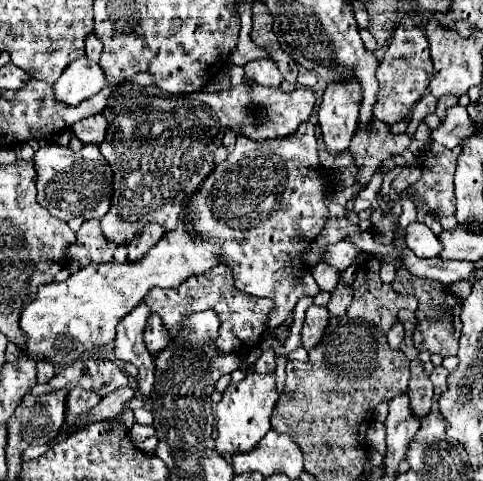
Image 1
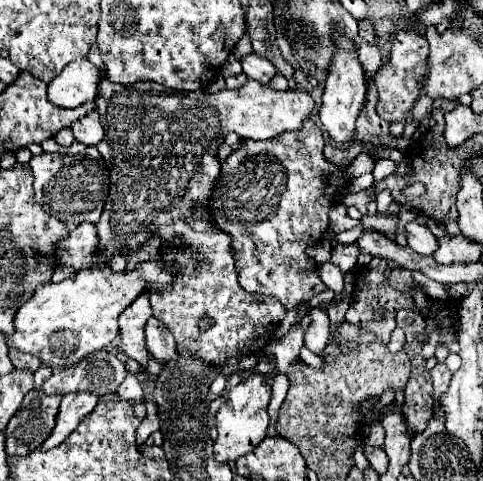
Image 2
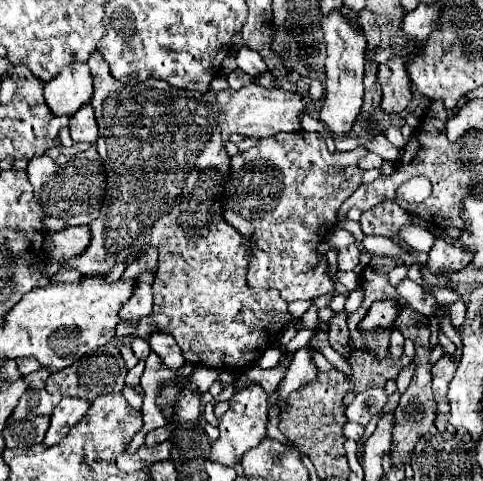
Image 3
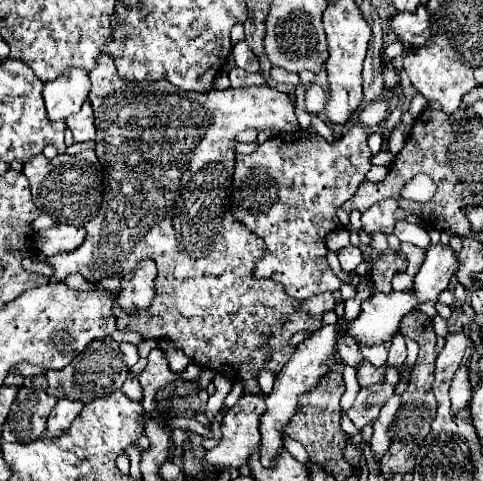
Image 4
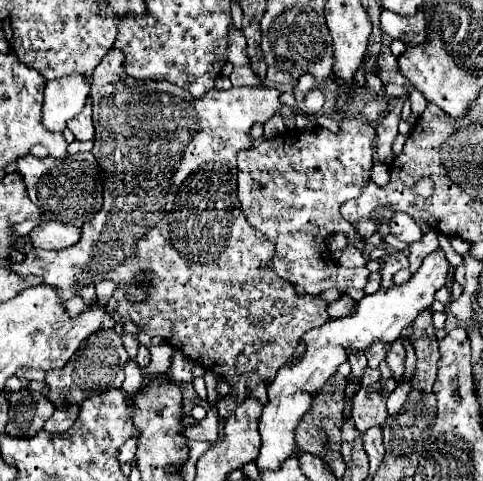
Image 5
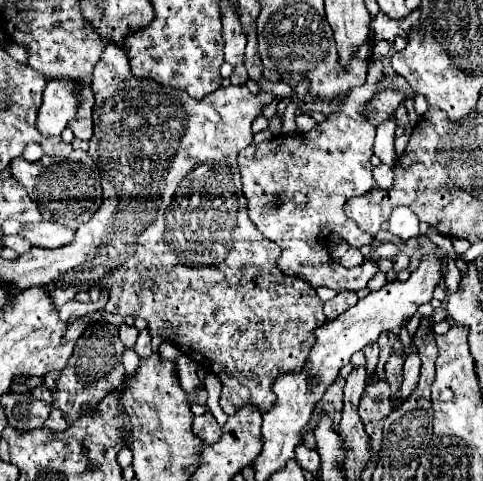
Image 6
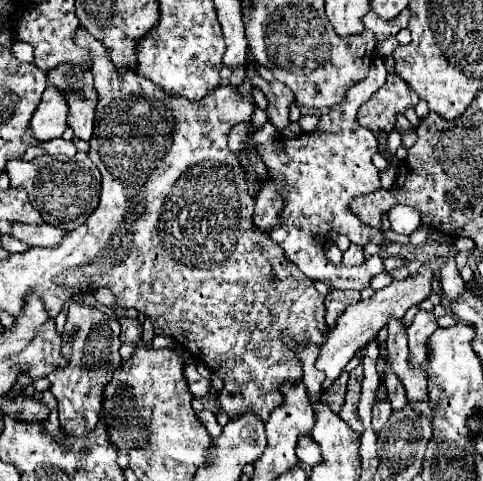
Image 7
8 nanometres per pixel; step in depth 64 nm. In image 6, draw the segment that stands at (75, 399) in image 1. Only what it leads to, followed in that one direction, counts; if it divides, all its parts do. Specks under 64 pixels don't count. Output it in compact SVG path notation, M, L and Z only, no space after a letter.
M52 408L52 412L50 412L48 420L44 422L44 426L46 426L46 428L50 428L52 432L60 432L60 430L66 430L66 428L68 428L68 424L64 422L62 412L60 412L58 408Z

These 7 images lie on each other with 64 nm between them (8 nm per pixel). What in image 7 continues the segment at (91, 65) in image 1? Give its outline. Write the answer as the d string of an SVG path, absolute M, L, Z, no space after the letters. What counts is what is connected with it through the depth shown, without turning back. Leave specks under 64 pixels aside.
M46 86L44 94L42 94L42 102L36 108L32 122L30 122L32 134L36 136L38 142L48 142L48 140L60 138L64 134L64 130L68 128L66 116L68 116L68 106L66 106L62 94L56 88Z

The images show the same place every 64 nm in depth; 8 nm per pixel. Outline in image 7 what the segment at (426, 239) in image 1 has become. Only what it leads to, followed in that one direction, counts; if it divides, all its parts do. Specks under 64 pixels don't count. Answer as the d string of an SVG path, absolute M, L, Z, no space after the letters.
M396 206L388 212L392 230L398 234L412 234L420 226L420 212L412 206Z

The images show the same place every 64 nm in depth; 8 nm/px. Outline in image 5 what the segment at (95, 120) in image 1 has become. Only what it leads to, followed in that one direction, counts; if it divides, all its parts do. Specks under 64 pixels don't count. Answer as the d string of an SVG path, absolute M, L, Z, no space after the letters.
M86 100L84 110L68 122L68 128L76 136L76 140L92 140L94 138L94 128L92 128L92 100Z

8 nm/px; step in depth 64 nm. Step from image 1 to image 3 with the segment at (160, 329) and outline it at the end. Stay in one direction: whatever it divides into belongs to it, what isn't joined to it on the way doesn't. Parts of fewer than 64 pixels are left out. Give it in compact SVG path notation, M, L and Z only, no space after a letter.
M156 332L150 336L148 342L150 342L152 352L156 352L168 368L178 370L180 366L184 366L186 360L184 360L178 344L172 340L172 336L168 336L166 332Z

